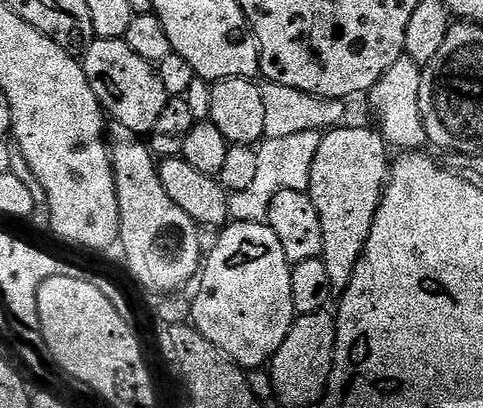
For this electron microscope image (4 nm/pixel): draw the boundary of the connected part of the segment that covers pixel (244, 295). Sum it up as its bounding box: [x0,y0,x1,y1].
[191,221,298,371]

